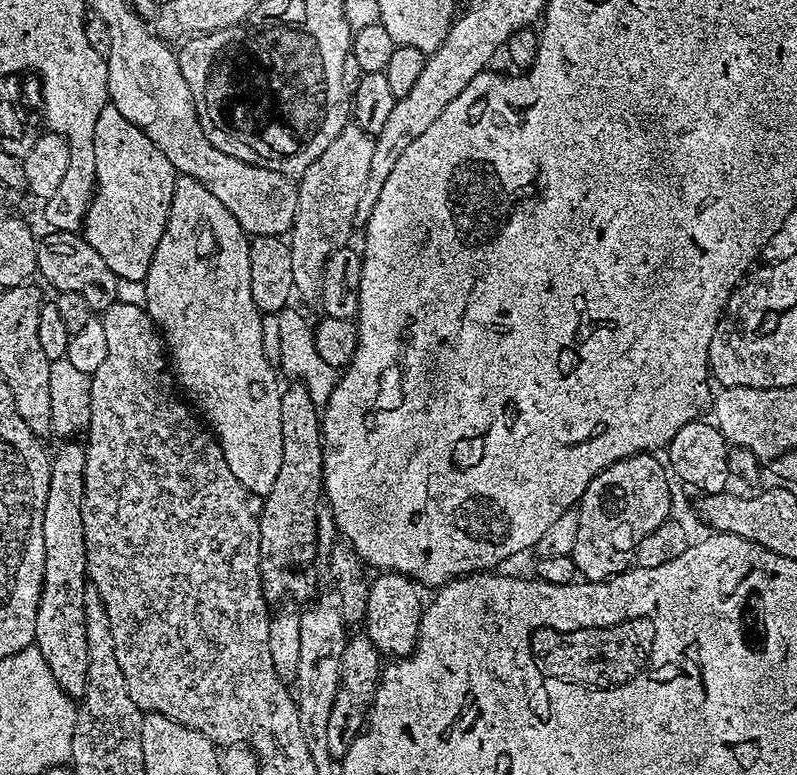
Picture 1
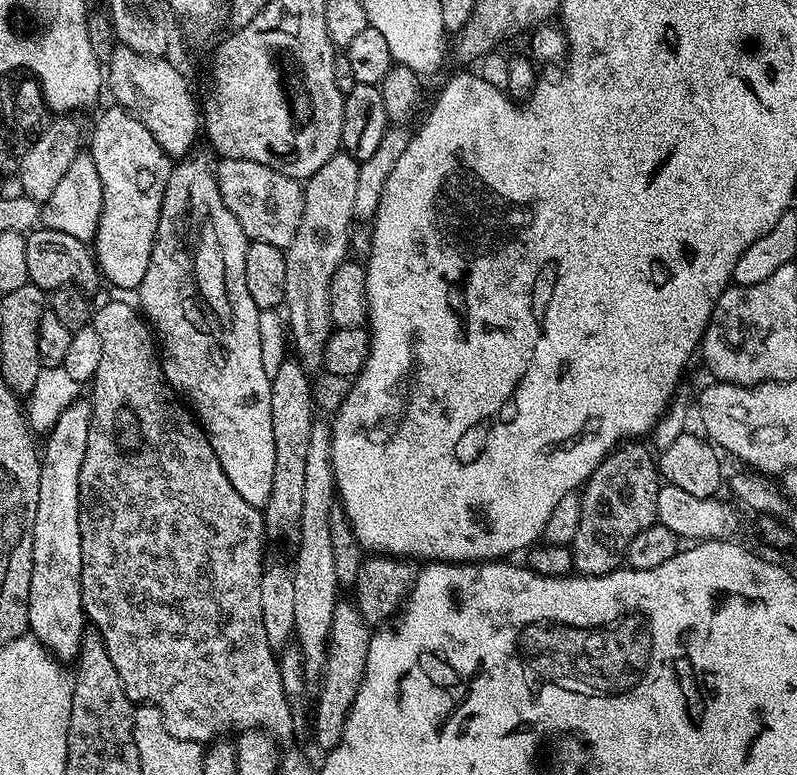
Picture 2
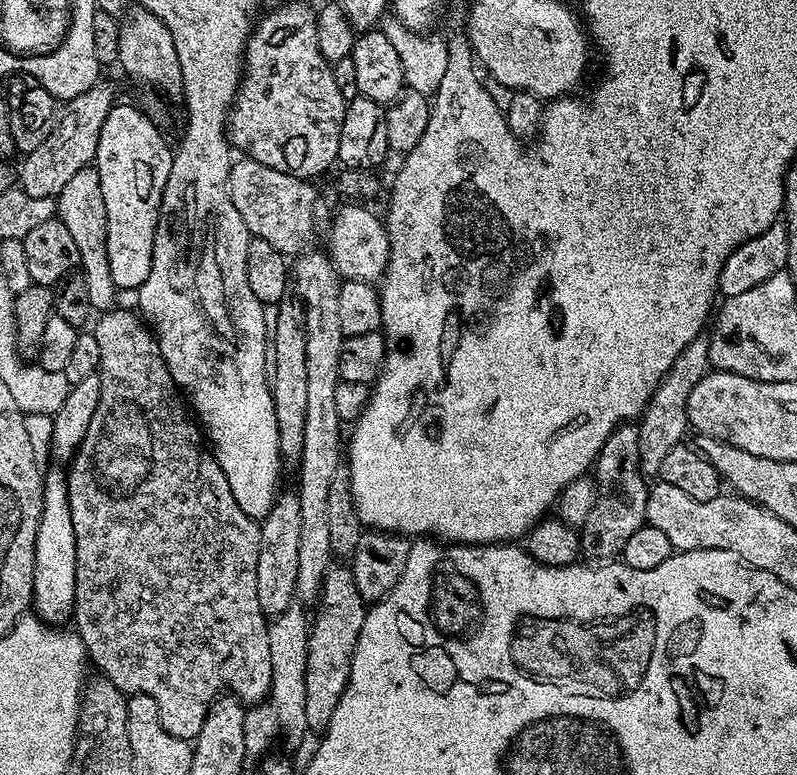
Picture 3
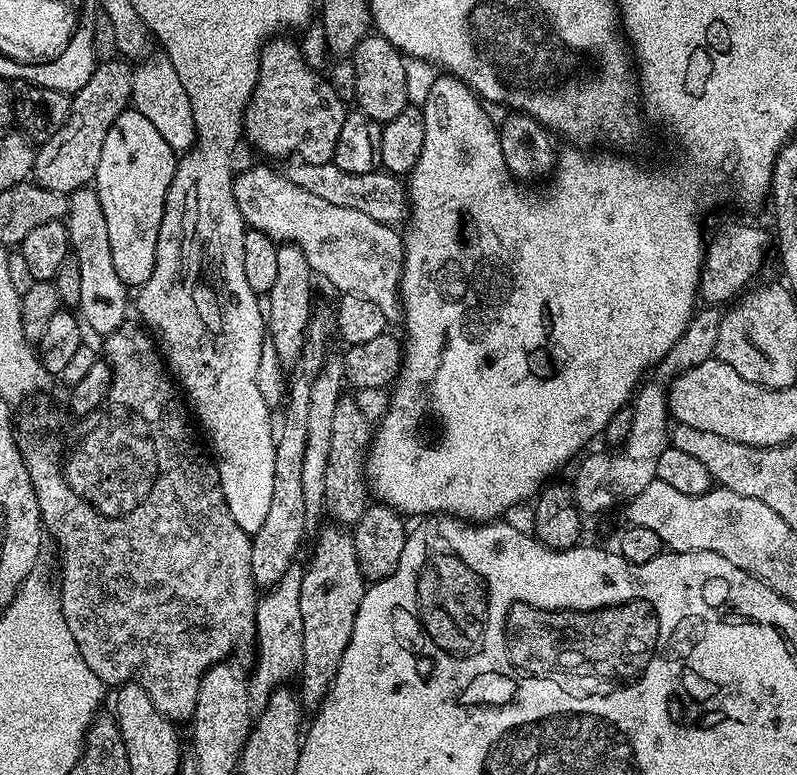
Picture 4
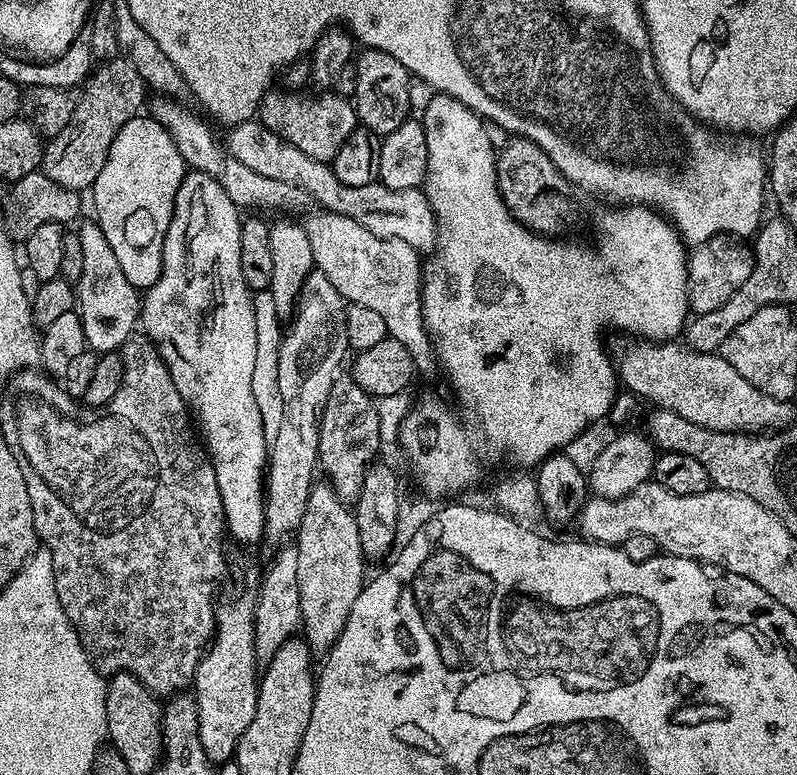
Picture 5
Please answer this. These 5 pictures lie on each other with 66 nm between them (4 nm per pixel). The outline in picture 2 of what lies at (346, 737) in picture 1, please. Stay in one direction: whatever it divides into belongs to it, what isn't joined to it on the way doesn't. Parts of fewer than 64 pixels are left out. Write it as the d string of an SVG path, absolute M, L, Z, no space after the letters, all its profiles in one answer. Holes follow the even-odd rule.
M337 603L332 614L332 629L328 635L328 660L319 681L320 697L316 700L316 740L324 750L333 748L340 740L346 718L352 709L354 698L360 689L366 666L366 654L372 632L355 603Z

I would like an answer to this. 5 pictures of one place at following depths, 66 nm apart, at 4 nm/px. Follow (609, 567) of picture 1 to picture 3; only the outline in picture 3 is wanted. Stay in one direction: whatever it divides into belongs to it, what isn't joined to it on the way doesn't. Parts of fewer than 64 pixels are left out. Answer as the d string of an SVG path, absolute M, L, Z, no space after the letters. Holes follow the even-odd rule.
M635 423L619 424L602 446L594 465L599 496L596 504L586 514L586 522L578 530L580 550L589 561L608 562L623 553L630 534L646 523L646 502L649 481L640 471L640 430Z

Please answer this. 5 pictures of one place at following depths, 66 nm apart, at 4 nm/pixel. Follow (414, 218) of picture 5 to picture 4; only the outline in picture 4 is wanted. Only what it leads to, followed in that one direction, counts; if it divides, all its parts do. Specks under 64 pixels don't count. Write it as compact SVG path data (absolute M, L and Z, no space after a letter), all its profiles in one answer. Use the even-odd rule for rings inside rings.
M292 162L286 169L286 175L290 182L302 186L304 190L310 190L310 194L318 194L326 202L334 206L346 206L350 210L362 210L362 214L368 214L382 224L391 226L399 225L399 220L405 219L409 211L408 194L406 184L401 177L392 173L377 170L370 174L346 174L346 170L338 170L338 166L331 162L327 164L306 164Z

